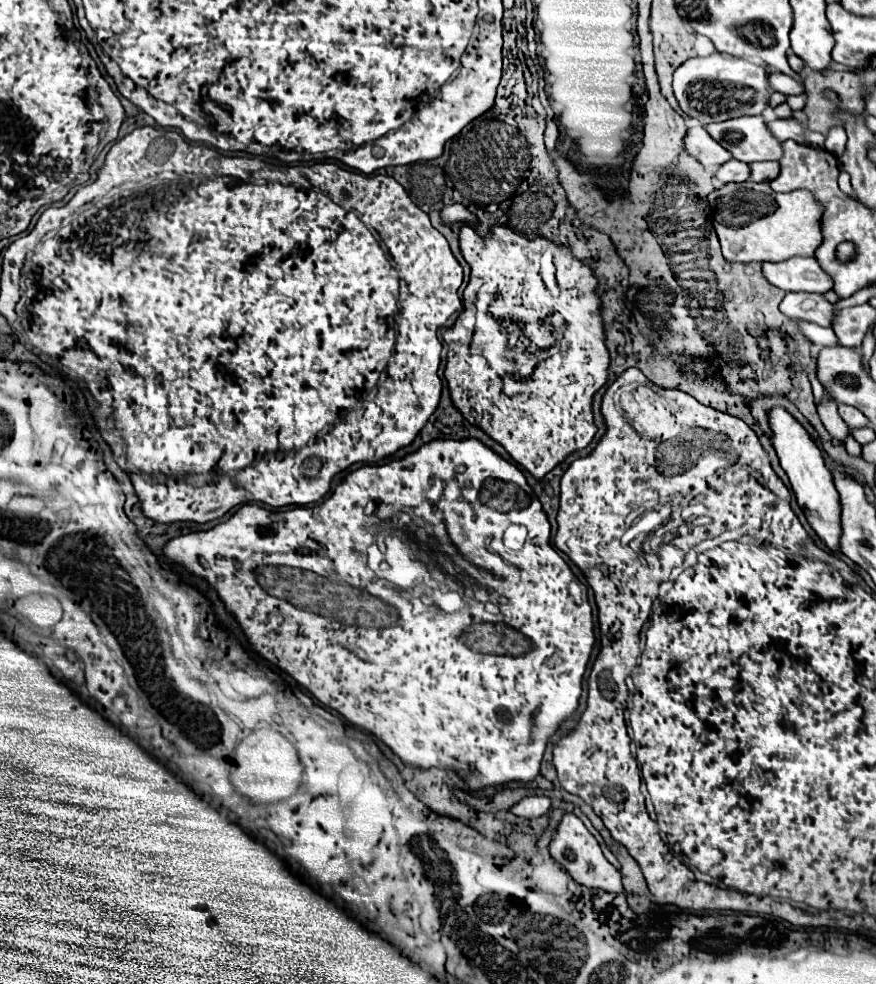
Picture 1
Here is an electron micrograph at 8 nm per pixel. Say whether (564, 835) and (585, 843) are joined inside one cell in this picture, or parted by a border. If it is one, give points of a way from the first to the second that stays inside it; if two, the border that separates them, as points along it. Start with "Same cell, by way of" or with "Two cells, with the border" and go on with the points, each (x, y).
Same cell, by way of (574, 840)

